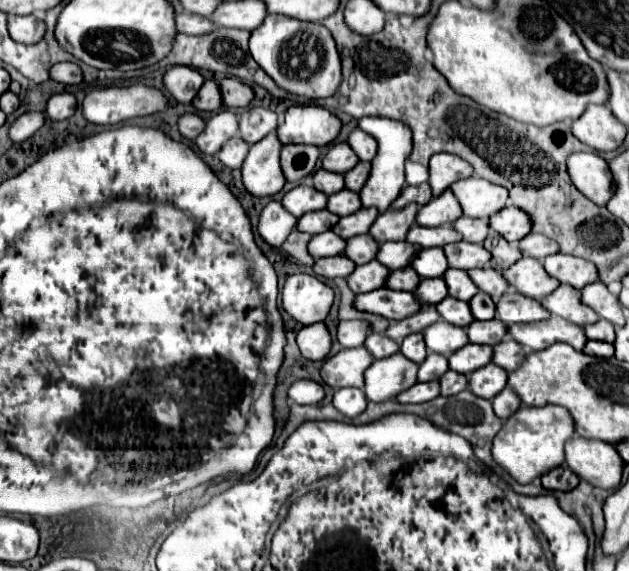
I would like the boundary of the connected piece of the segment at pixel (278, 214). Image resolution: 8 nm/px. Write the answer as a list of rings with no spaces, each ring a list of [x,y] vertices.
[[[270,201],[260,213],[258,233],[268,245],[280,247],[294,229],[294,225],[296,225],[296,217],[284,211],[284,207],[278,201]]]

